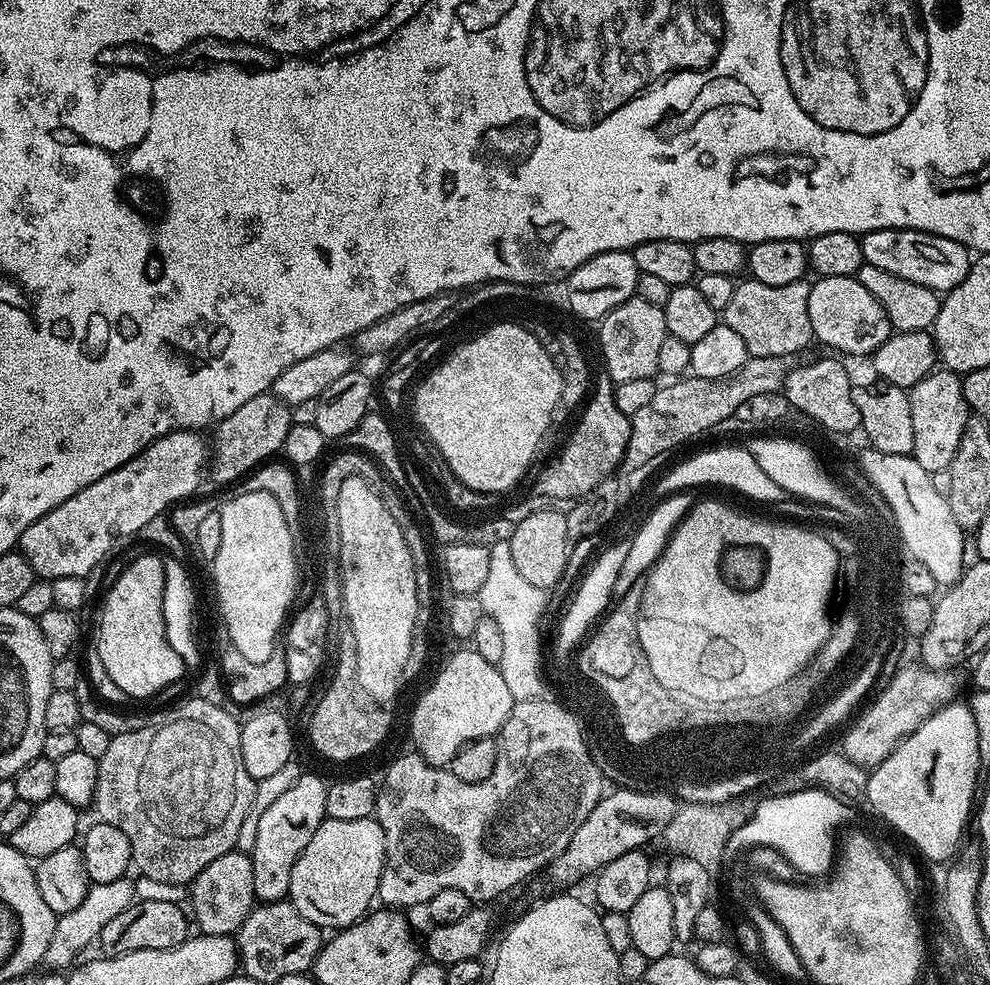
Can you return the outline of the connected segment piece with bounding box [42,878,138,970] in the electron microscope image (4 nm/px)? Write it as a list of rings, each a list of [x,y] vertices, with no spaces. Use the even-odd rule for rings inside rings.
[[[125,878],[123,880],[115,880],[114,882],[92,884],[89,887],[86,898],[82,898],[82,902],[74,910],[56,917],[54,934],[50,938],[50,946],[46,946],[46,954],[42,961],[45,969],[71,969],[85,955],[83,952],[91,944],[93,947],[99,941],[106,922],[118,918],[118,914],[122,914],[122,910],[129,908],[137,899],[138,893],[136,893],[136,888],[130,881],[131,879]]]

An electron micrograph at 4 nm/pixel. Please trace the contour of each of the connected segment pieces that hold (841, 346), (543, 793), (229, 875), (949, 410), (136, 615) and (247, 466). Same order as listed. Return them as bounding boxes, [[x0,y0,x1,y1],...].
[[810,276,894,357],[374,700,606,910],[190,850,258,936],[910,370,970,474],[94,556,186,700],[210,392,292,484]]

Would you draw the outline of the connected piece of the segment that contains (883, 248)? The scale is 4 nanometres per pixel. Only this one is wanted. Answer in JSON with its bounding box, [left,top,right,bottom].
[860,228,970,294]

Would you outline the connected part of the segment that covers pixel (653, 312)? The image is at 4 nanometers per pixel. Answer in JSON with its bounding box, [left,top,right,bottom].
[599,296,668,382]

